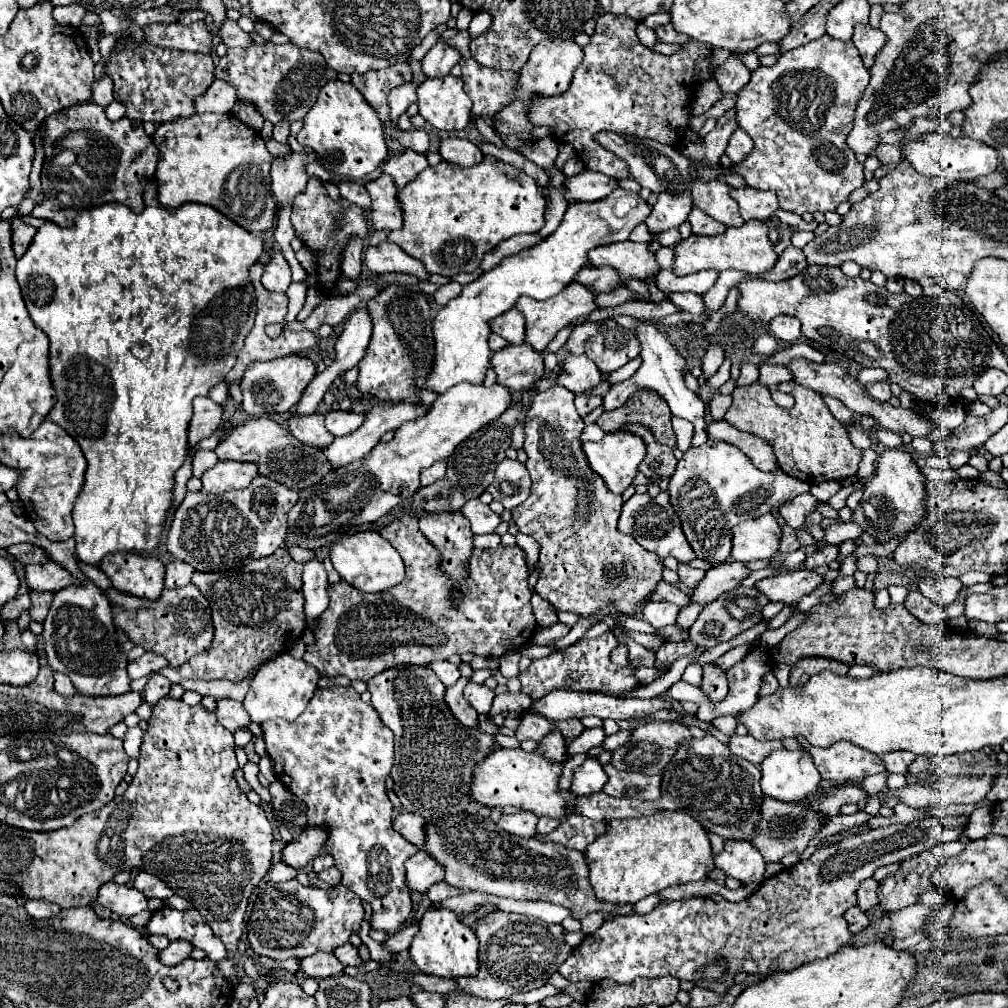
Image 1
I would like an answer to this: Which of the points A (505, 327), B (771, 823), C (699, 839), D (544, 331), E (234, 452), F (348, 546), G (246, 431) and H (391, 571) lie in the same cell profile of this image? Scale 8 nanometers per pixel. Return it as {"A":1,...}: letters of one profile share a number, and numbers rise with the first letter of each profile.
{"A":1,"B":2,"C":3,"D":4,"E":5,"F":6,"G":5,"H":6}

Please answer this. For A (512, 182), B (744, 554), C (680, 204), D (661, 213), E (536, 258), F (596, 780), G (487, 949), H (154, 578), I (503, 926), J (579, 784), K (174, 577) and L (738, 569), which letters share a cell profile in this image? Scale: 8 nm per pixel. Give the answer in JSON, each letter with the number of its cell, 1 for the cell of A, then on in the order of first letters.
{"A":1,"B":2,"C":3,"D":3,"E":4,"F":5,"G":6,"H":7,"I":6,"J":5,"K":8,"L":9}

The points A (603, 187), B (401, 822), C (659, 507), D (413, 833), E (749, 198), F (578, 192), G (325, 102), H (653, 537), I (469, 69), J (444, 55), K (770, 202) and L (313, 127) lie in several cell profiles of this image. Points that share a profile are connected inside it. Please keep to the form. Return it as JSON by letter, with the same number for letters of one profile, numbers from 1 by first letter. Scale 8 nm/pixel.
{"A":1,"B":2,"C":3,"D":2,"E":4,"F":1,"G":5,"H":3,"I":6,"J":7,"K":4,"L":5}

